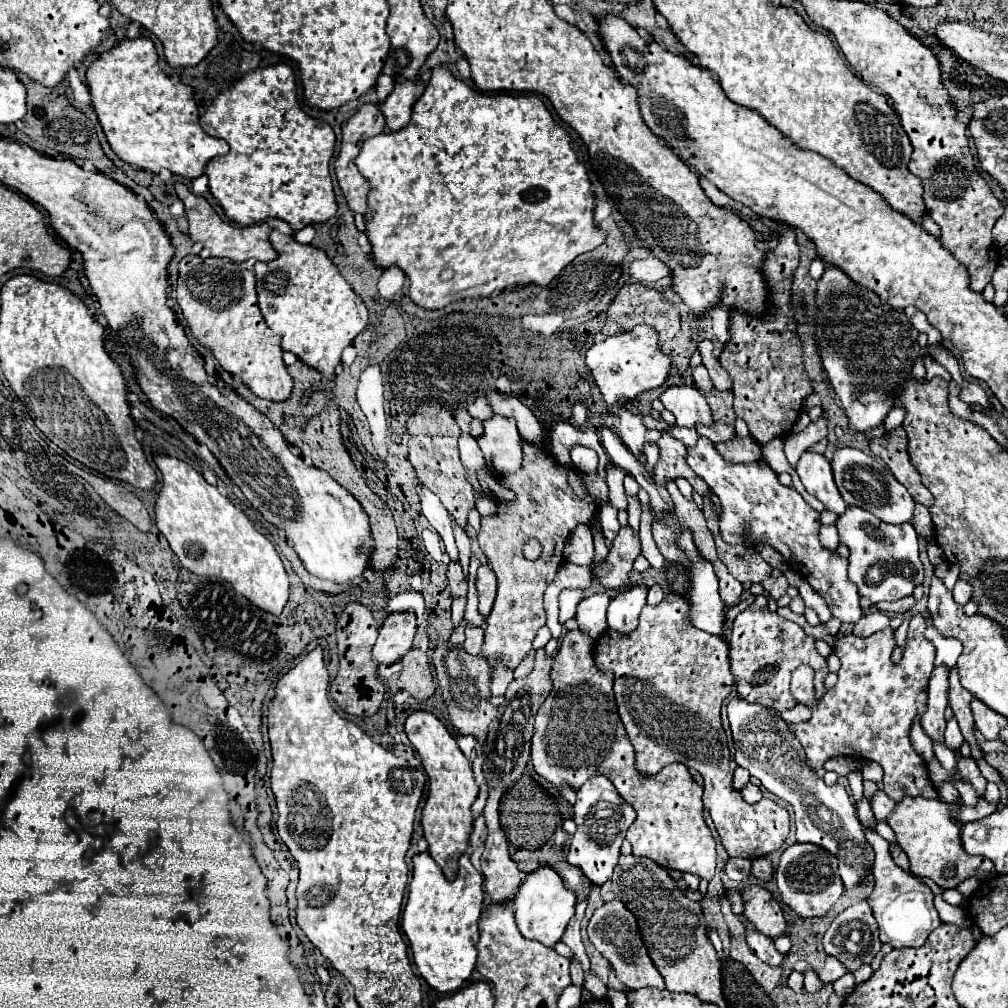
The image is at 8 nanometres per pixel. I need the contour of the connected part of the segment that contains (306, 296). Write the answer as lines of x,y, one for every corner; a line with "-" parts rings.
272,230
270,242
278,252
278,258
272,262
256,262
254,274
256,274
256,292
258,292
258,306
262,310
262,316
272,332
282,334
282,350
296,354
304,364
324,374
328,380
332,380
336,374
336,366
340,364
340,354
346,346
352,344
352,340
366,328
368,324
368,310
358,294
350,288
350,284
342,278
338,268
332,264
332,260
326,256
324,250
314,246
298,244
292,236
280,234
278,230

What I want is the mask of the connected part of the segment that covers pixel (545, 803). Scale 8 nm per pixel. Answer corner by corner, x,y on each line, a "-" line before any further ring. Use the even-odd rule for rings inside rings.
522,778
504,792
500,800
500,824
510,843
508,846
510,856
522,872
530,874
538,866
550,866
552,870
558,872
564,886
576,892
578,902
590,894
592,884
584,878
580,870
576,870
574,866
566,862
564,842
568,834
562,828
562,816
556,812
556,806
550,802
548,792
538,782
534,782
532,778
-
516,846
522,846
522,850

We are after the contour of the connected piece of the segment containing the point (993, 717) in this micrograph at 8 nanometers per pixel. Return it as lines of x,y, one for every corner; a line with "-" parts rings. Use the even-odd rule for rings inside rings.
978,698
972,700
972,712
974,712
974,722
976,722
978,730
988,740
996,740
998,732
1006,726
1006,718
1002,718
1002,714
994,714
994,710
990,710
988,706
982,706
982,702
978,702

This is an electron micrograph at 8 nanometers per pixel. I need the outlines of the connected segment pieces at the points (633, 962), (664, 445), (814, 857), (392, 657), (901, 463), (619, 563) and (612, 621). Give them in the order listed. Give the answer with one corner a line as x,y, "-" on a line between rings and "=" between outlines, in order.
620,900
604,902
594,912
594,916
590,918
590,924
588,924
588,938
596,946
596,950
610,962
618,980
624,982
628,988
632,988
632,990
648,988
648,986
654,986
658,990
664,988
664,978
658,974
658,970
650,962
650,956
646,952
646,946
638,932
636,918
630,910
626,910
626,906
=
662,430
662,438
658,440
658,446
660,446
660,460
654,466
654,482
658,486
666,486
668,480
676,480
682,476
692,484
692,488
698,494
704,496
710,492
706,482
698,478
694,470
690,470
686,462
686,446
680,440
676,440
670,432
=
816,844
788,846
782,852
780,864
776,868
776,882
778,882
780,902
786,904
798,918
824,916
844,892
844,886
838,874
838,858
=
392,612
378,634
372,658
378,664
394,664
412,648
416,634
416,616
412,612
=
898,426
896,430
892,430
888,436
882,438
872,438
870,440
870,452
878,458
882,458
882,462
892,470
894,478
906,486
906,490
910,492
910,496
924,504
924,506
932,506
934,498
930,494
930,490
920,482
920,474
918,470
910,464
908,458
908,446
906,446
908,438
902,426
=
626,524
618,532
608,558
602,564
592,564
594,580
608,590
626,588
628,574
632,572
632,562
638,558
638,554
640,554
640,540
634,534
632,526
=
632,586
616,594
608,606
608,626
622,634
630,634
638,626
640,610
646,604
646,586

